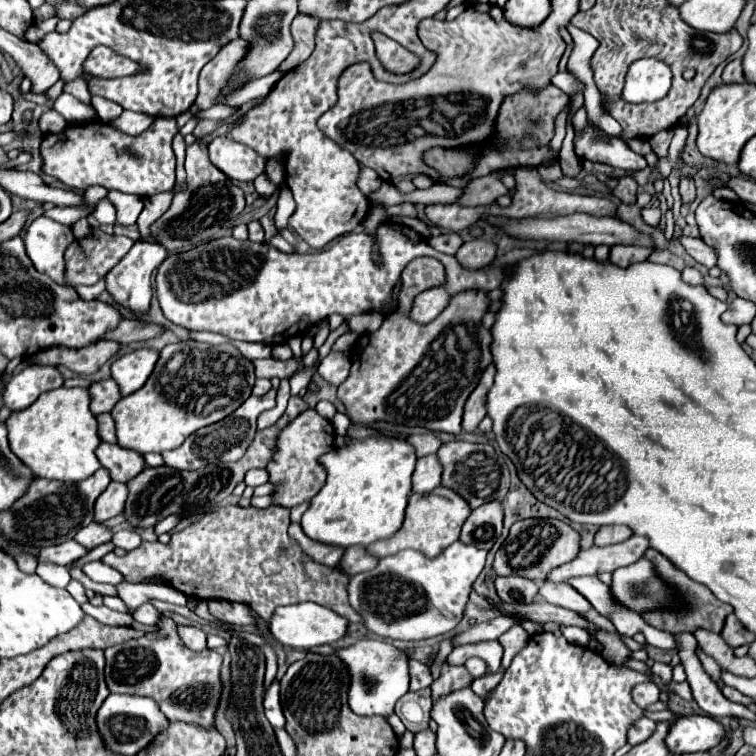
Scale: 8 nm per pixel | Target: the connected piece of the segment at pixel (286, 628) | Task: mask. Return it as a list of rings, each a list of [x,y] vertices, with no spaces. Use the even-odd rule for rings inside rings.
[[[303,602],[303,604],[293,604],[293,606],[281,606],[275,610],[275,614],[269,620],[269,632],[285,646],[299,648],[299,650],[309,650],[321,644],[333,644],[341,640],[347,632],[349,622],[335,614],[329,608],[323,608],[315,602]]]

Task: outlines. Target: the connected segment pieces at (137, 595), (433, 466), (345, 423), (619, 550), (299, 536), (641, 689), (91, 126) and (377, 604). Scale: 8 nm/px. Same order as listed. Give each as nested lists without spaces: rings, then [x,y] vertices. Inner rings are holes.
[[[121,582],[115,586],[117,588],[117,596],[125,602],[125,606],[129,606],[129,614],[133,614],[141,604],[149,602],[149,600],[163,600],[169,604],[177,604],[177,606],[185,606],[185,596],[175,592],[171,586],[161,586],[161,584],[131,584],[131,582]]]
[[[435,454],[423,456],[417,460],[417,468],[413,472],[413,492],[425,494],[441,484],[443,466]]]
[[[337,411],[332,419],[332,424],[336,435],[346,436],[347,429],[349,428],[351,421],[347,416]]]
[[[631,536],[629,540],[613,546],[591,546],[589,550],[581,550],[579,556],[555,570],[549,572],[547,580],[567,582],[573,576],[595,576],[601,572],[613,572],[621,566],[629,566],[643,558],[649,542],[643,536]]]
[[[291,524],[289,532],[291,532],[291,538],[295,538],[313,560],[317,560],[317,562],[321,562],[325,566],[337,566],[339,564],[345,548],[341,548],[341,546],[327,546],[327,544],[321,544],[321,542],[315,542],[315,540],[307,538],[299,524]]]
[[[645,682],[645,684],[635,686],[633,698],[635,698],[635,704],[637,704],[637,706],[647,708],[649,704],[653,704],[653,702],[659,700],[659,690],[657,690],[657,686],[655,686],[653,682]]]
[[[155,118],[147,132],[129,136],[103,120],[91,120],[85,124],[67,124],[57,136],[43,136],[39,152],[43,158],[43,174],[59,178],[73,190],[87,190],[89,186],[103,186],[107,190],[119,190],[149,198],[159,192],[167,192],[175,184],[175,154],[171,148],[177,134],[175,118]]]
[[[453,542],[435,558],[403,550],[381,558],[377,568],[355,574],[349,582],[349,604],[363,616],[365,626],[393,640],[425,640],[451,632],[467,606],[471,586],[485,566],[487,550]]]

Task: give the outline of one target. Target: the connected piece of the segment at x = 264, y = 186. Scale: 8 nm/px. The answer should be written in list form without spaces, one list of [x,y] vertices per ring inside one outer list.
[[[266,175],[258,176],[254,181],[254,186],[257,192],[260,192],[261,196],[268,195],[268,192],[275,192],[278,186],[272,183]]]

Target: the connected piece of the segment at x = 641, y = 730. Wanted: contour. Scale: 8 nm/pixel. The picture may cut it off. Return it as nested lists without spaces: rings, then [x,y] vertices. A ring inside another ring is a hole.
[[[639,718],[639,722],[635,722],[635,726],[631,726],[631,730],[627,730],[627,744],[641,744],[645,742],[653,732],[655,732],[655,722],[649,718]]]

